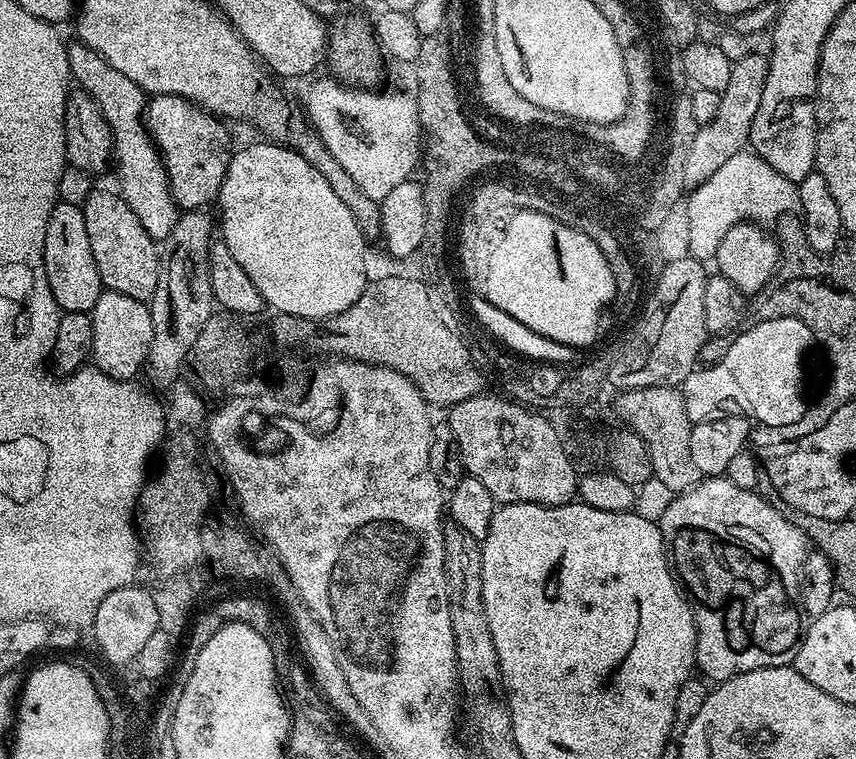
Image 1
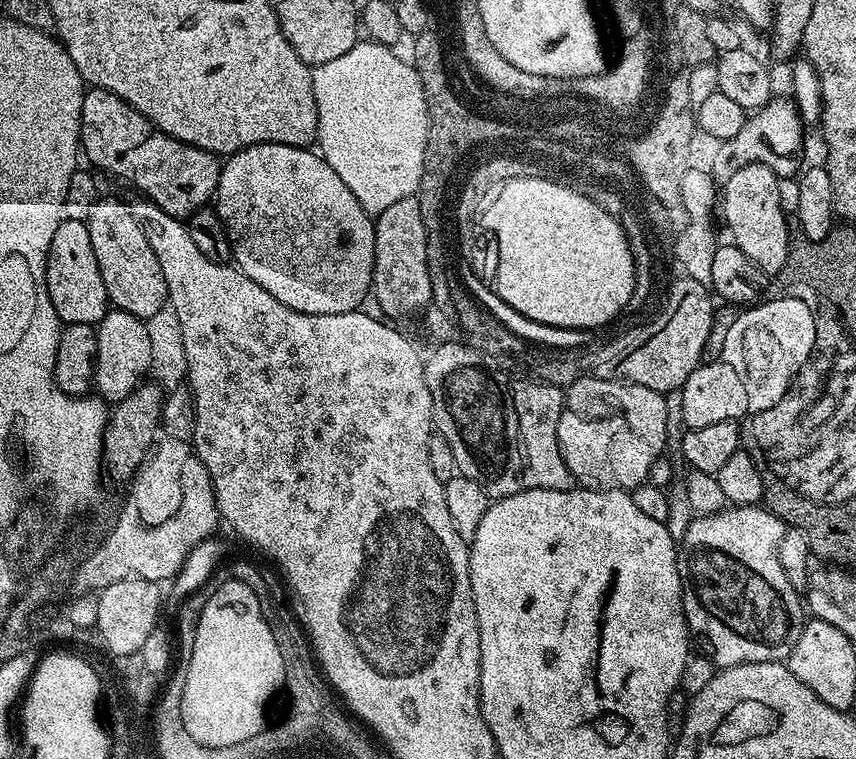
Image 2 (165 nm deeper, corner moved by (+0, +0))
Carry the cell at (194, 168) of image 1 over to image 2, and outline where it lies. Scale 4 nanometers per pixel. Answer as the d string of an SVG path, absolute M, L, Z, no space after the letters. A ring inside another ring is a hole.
M89 87L85 91L80 111L79 147L83 155L84 152L88 155L90 163L105 168L116 180L125 180L130 187L140 191L139 195L143 199L152 201L171 216L187 218L215 197L222 167L221 157L166 135L162 130L155 128L141 112L131 108L122 98L118 98L118 94L105 88Z

